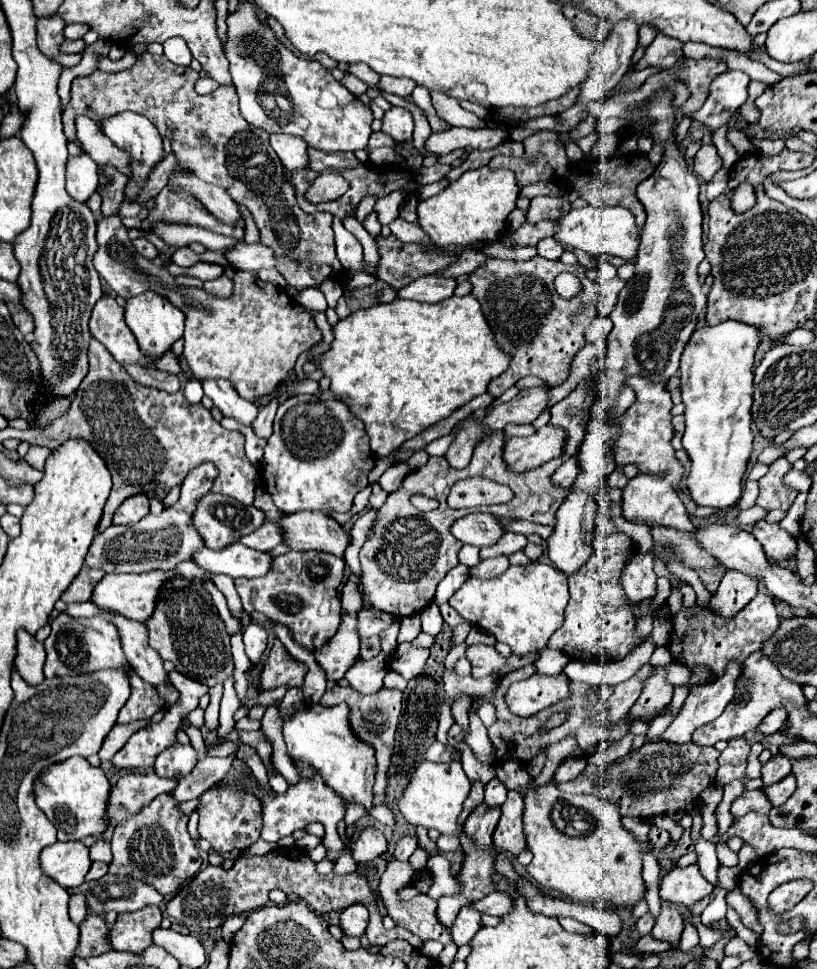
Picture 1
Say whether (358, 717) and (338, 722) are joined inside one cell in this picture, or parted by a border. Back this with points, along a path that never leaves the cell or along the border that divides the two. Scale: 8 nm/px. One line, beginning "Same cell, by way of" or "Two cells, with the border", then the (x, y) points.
Two cells, with the border (319, 704), (327, 708), (346, 704), (349, 709), (349, 730), (352, 730), (353, 736), (356, 736), (362, 743), (369, 745), (373, 749), (374, 754)

